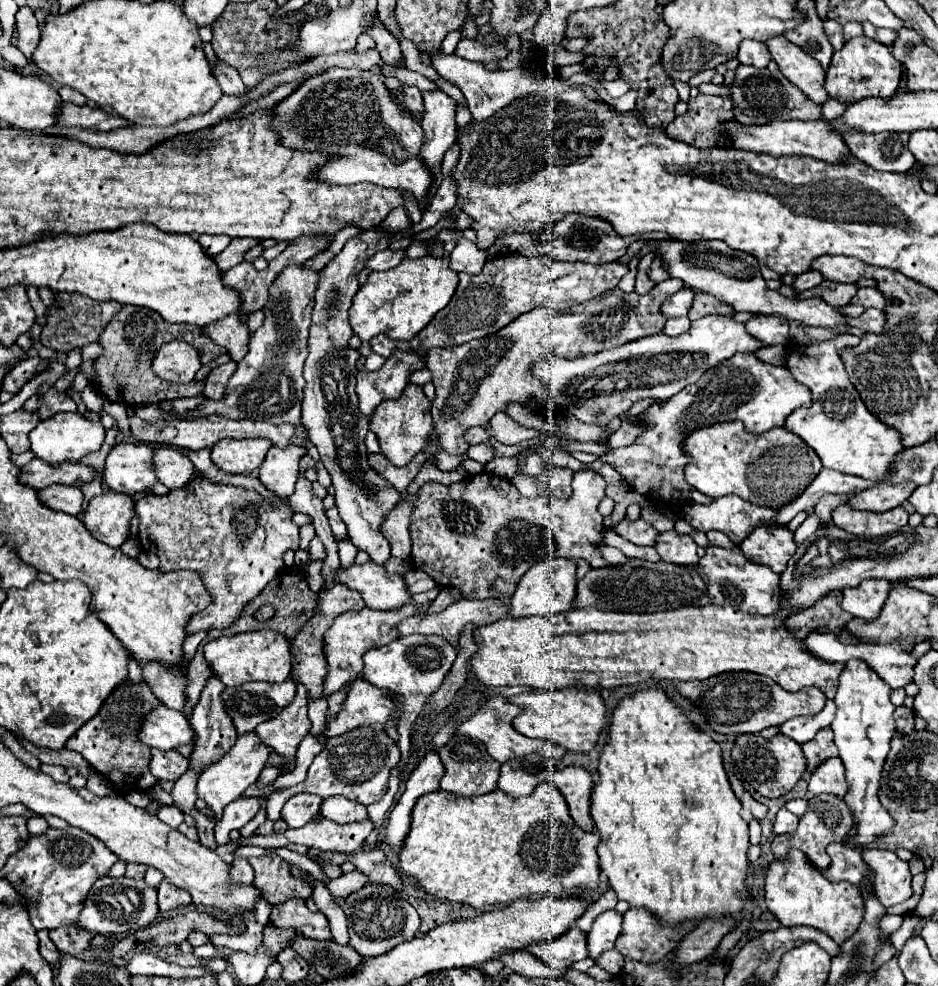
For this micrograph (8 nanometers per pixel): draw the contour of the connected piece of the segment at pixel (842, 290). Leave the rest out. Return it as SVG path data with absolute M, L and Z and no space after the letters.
M823 280L819 286L807 290L807 292L801 292L799 296L807 298L807 296L823 296L823 300L827 300L827 304L835 304L835 306L847 306L849 300L855 296L857 292L857 284L855 282L849 282L849 284L843 284L843 282L831 282L831 280Z

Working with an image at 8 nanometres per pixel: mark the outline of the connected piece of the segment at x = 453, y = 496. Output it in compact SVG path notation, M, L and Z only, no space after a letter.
M591 470L577 472L577 488L569 500L559 500L555 496L525 498L511 484L511 480L485 472L449 486L439 482L425 482L417 492L419 500L415 502L409 524L409 534L413 542L413 564L415 568L435 578L437 584L441 584L443 588L455 586L469 600L509 598L515 592L521 576L533 564L549 560L555 554L571 560L585 558L593 568L607 566L601 554L593 548L593 544L601 542L599 534L603 530L603 516L597 512L597 506L605 496L605 486L605 480Z

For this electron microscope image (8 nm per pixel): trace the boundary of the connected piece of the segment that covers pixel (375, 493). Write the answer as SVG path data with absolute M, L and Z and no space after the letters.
M381 228L363 230L359 236L347 240L343 250L319 272L319 286L315 292L315 306L313 306L313 322L311 322L311 330L309 330L309 356L307 356L305 368L303 368L303 376L305 376L307 384L303 388L303 404L301 404L301 422L309 430L309 438L315 444L315 448L319 450L321 462L325 464L327 472L333 478L337 510L341 514L341 520L347 524L349 540L359 550L367 552L375 564L385 564L391 558L391 544L381 534L381 524L383 524L385 516L397 506L397 502L401 500L401 494L367 464L367 448L365 448L363 440L365 440L365 434L369 432L369 418L359 410L359 402L357 402L357 394L355 394L355 384L357 384L355 364L357 364L359 356L331 356L331 354L335 350L347 348L349 338L353 336L353 330L349 324L349 308L351 308L353 296L359 290L357 274L365 268L367 260L373 254L377 254L379 250L385 250L387 246L389 246L389 232L381 232Z

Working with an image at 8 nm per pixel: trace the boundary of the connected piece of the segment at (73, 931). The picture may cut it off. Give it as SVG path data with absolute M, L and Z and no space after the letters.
M59 926L59 928L51 930L49 936L59 950L69 952L73 956L79 956L89 946L93 932L87 932L87 930L77 928L77 926Z

